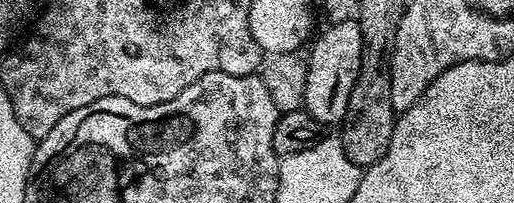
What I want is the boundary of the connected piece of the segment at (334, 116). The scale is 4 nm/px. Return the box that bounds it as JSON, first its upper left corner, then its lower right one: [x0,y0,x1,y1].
[302,21,362,124]

